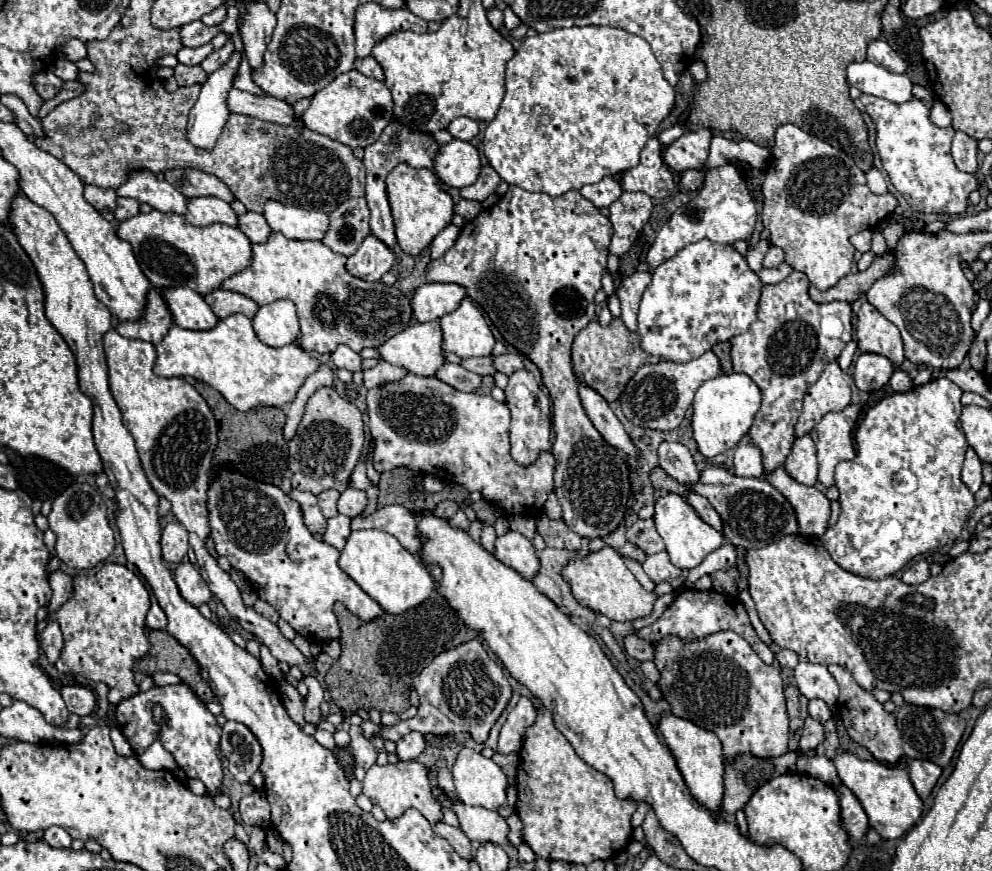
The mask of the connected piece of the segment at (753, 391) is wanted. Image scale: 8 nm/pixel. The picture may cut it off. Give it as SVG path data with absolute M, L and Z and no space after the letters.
M742 373L732 375L718 375L706 381L694 397L694 413L692 413L692 439L698 445L698 451L712 459L716 455L726 453L728 449L736 447L740 439L748 433L756 411L760 409L760 389L758 385Z

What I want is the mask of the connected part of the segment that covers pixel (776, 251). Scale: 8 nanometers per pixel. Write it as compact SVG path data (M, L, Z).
M770 247L764 257L764 267L776 267L784 261L784 251L780 247Z

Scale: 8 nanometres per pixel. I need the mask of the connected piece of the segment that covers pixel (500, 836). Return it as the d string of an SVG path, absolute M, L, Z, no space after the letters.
M454 803L454 811L462 823L462 831L470 841L510 845L508 841L508 823L496 811L488 811L484 807L470 807L464 803Z

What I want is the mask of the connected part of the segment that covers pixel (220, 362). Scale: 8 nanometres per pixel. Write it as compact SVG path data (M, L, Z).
M240 313L218 319L218 325L212 329L206 329L206 331L188 331L178 325L172 325L168 329L166 337L156 345L156 353L158 353L156 365L154 365L156 375L160 375L160 377L194 377L198 381L204 381L210 387L214 387L238 411L248 411L252 407L262 407L262 405L282 407L286 403L292 403L296 397L296 391L300 389L304 379L308 375L312 375L320 365L318 359L314 359L312 355L308 355L304 349L300 349L294 343L278 347L278 349L264 345L262 341L258 341L258 337L252 329L252 321Z

